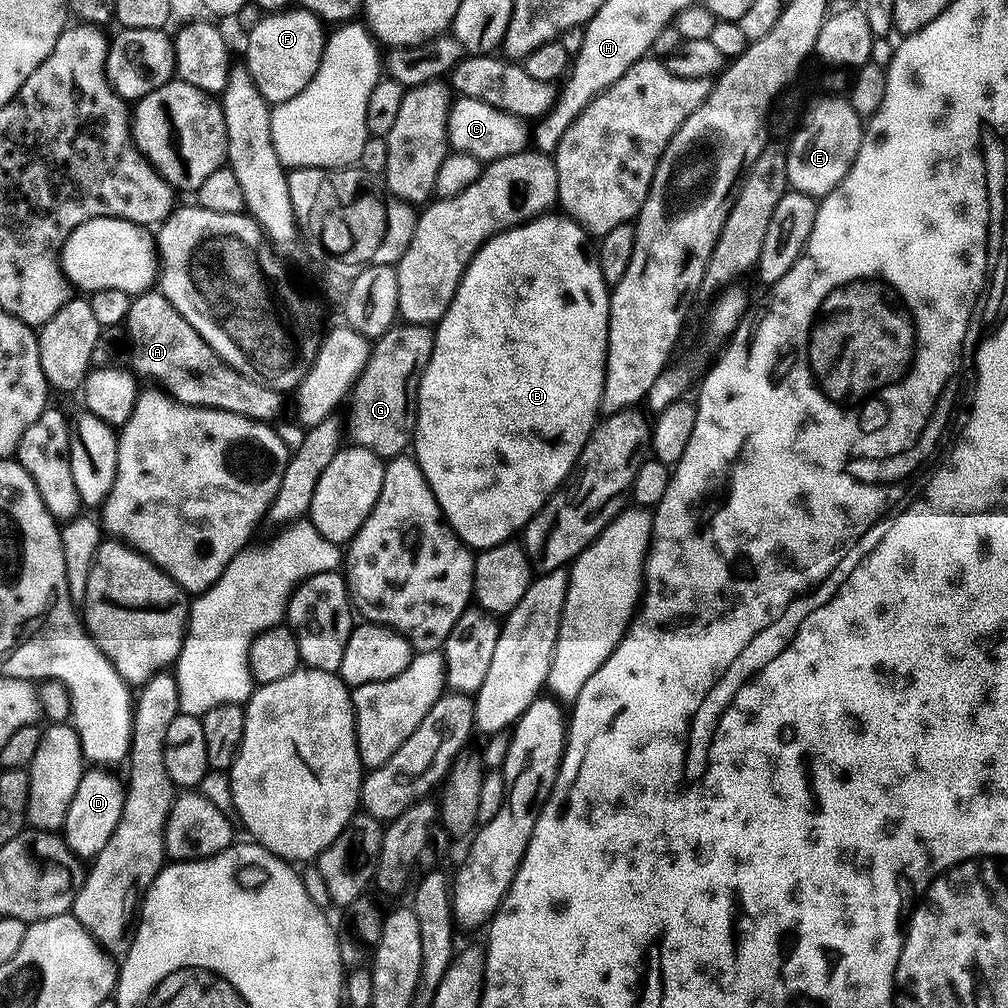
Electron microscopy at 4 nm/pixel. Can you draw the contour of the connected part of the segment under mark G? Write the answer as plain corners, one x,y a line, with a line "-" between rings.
400,322
397,323
395,326
389,328
383,336
379,337
379,339
377,339
375,343
371,345
370,351
368,353
368,361
366,362
366,366
362,370
362,374
360,375
360,377
356,379
356,383
353,384
350,393
350,405
352,404
352,409
350,409
348,412
348,424
346,420
346,436
347,439
348,436
350,439
352,439
349,441
351,441
351,443
355,445
355,447
370,450
374,453
374,455
381,458
391,458
407,453
409,451
410,445
413,443
416,434
416,393
420,391
420,379
422,378
422,374
426,370
426,366
430,362
433,335
433,329
429,327
429,325

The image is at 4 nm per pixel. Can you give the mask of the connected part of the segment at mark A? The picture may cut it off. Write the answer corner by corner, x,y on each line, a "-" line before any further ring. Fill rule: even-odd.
159,290
139,293
133,299
122,325
123,335
132,343
131,371
141,381
153,380
172,399
195,408
217,408
261,422
275,421
280,412
281,393
254,382
234,370
178,314
178,310
-
144,379
144,380
143,380

